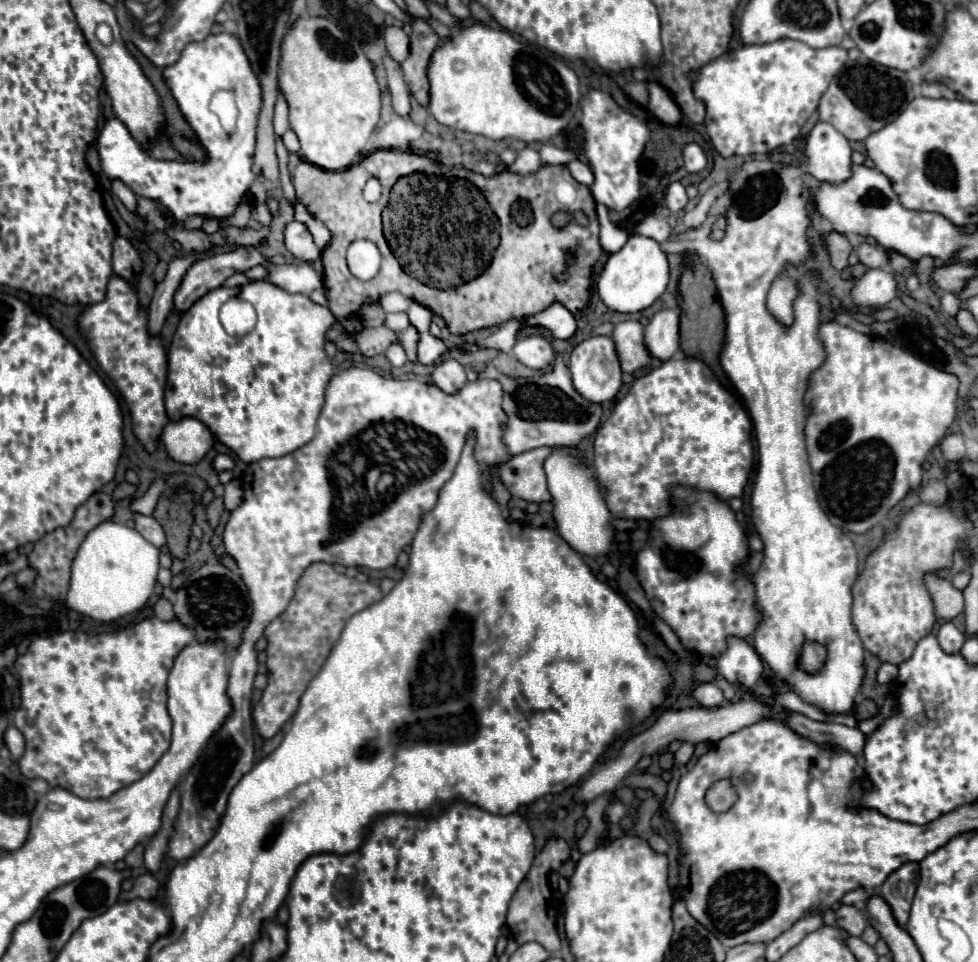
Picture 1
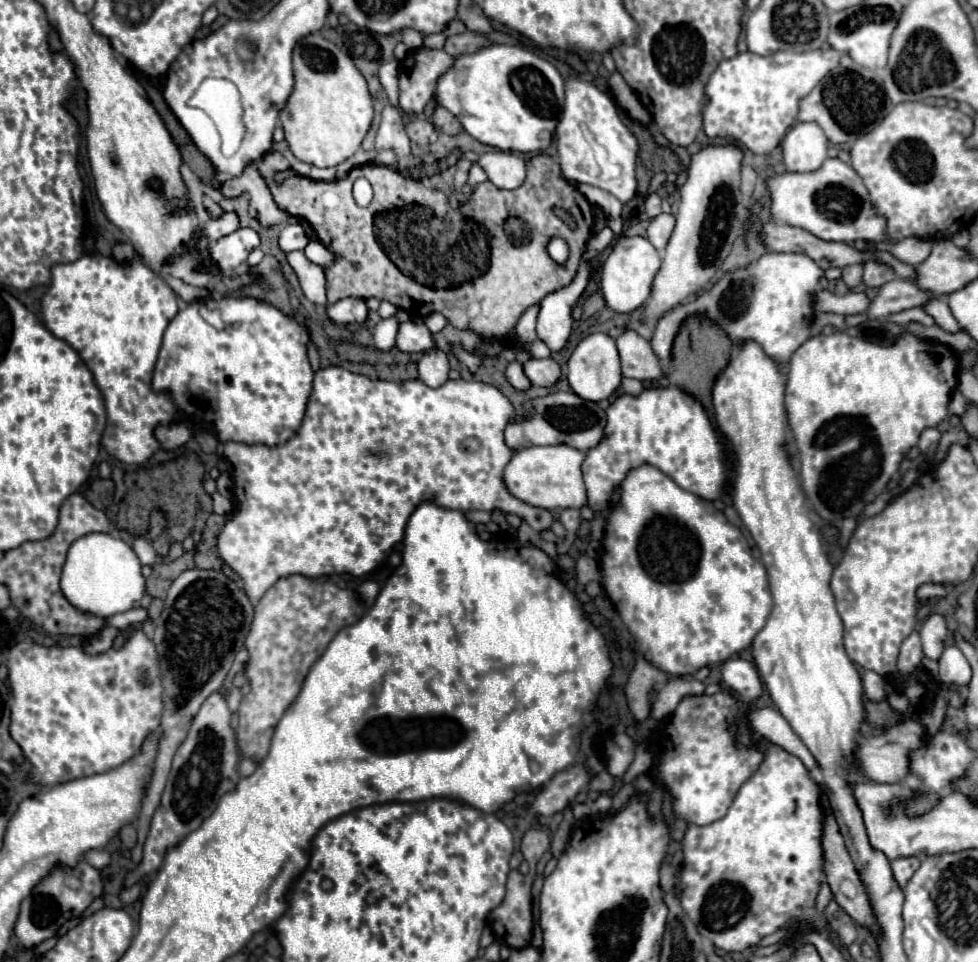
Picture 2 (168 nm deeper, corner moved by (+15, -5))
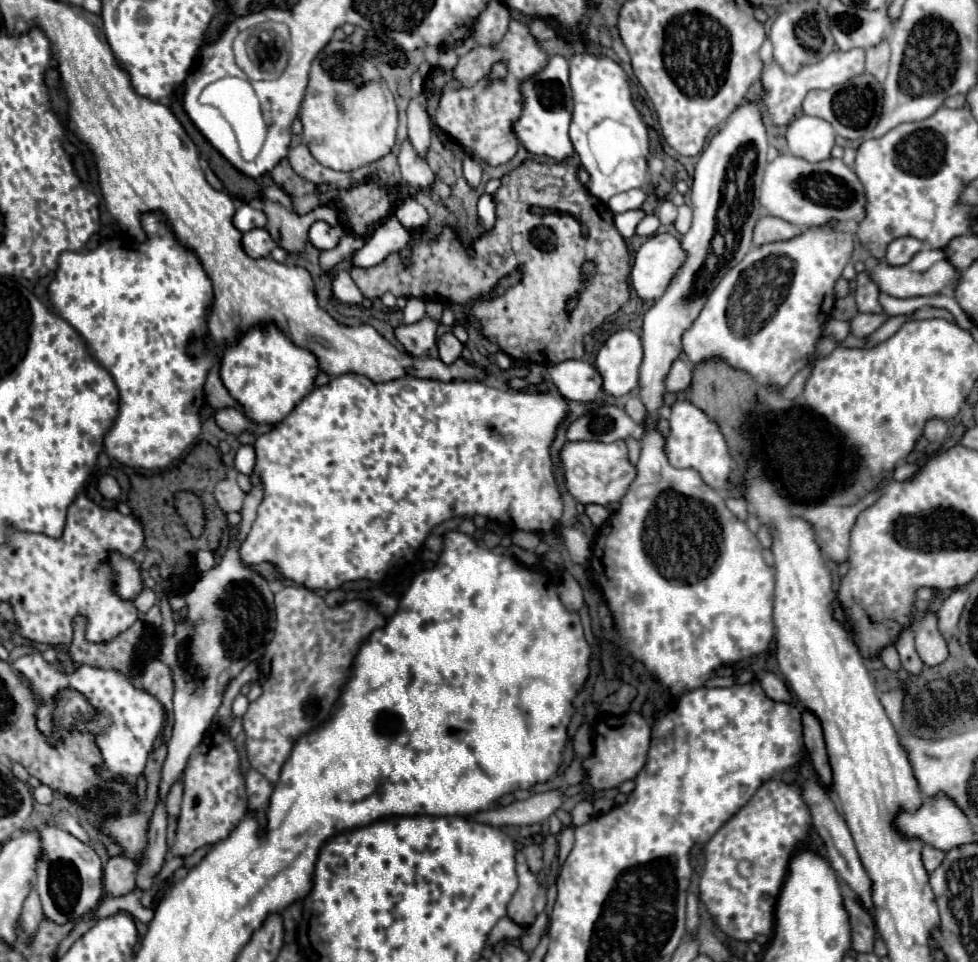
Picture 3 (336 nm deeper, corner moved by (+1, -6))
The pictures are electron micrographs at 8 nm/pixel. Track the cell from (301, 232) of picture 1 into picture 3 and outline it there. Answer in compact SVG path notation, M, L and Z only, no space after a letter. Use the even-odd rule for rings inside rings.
M315 222L309 228L309 242L317 248L317 250L329 250L331 246L335 246L335 242L339 242L339 238L345 234L343 226L339 224L337 228L327 226L325 222Z

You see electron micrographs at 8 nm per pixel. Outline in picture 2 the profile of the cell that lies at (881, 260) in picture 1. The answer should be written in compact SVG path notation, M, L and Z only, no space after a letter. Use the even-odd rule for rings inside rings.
M847 265L843 267L843 281L849 289L857 287L861 283L861 277L863 277L863 265Z

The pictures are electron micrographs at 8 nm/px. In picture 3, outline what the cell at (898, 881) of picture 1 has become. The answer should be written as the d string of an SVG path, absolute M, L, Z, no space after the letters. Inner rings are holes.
M923 846L921 850L921 860L923 860L923 866L927 872L933 872L945 858L945 852L941 850L931 850L931 846Z

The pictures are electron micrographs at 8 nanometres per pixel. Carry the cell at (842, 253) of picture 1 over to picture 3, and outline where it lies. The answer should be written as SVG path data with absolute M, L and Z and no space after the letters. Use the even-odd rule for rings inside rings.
M765 216L755 226L753 244L763 246L763 244L771 244L771 242L785 242L785 240L791 240L791 238L795 238L799 234L801 234L799 226L793 226L793 224L789 224L789 222L781 220L781 218Z

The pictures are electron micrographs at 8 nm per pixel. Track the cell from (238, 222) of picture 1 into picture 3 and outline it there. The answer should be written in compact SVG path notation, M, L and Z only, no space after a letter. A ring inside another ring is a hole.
M261 198L261 202L263 212L267 216L267 230L271 238L287 252L303 250L307 242L307 230L313 222L323 220L327 224L337 224L337 210L333 206L319 206L305 216L297 216L295 212L287 210L285 206L269 198Z

